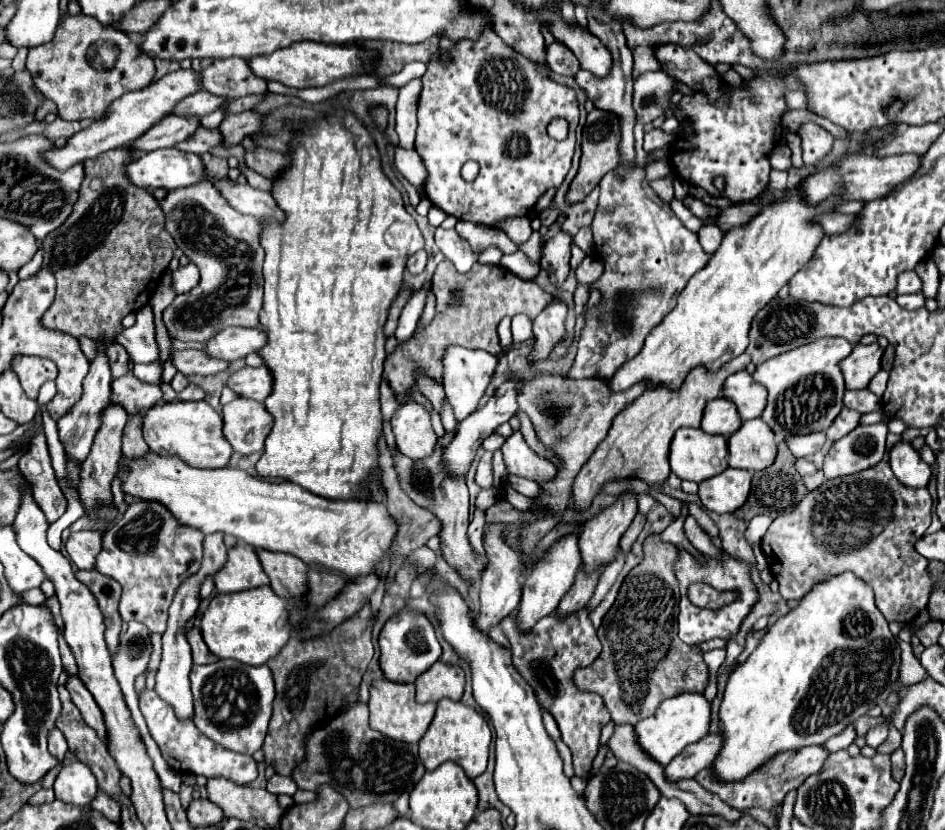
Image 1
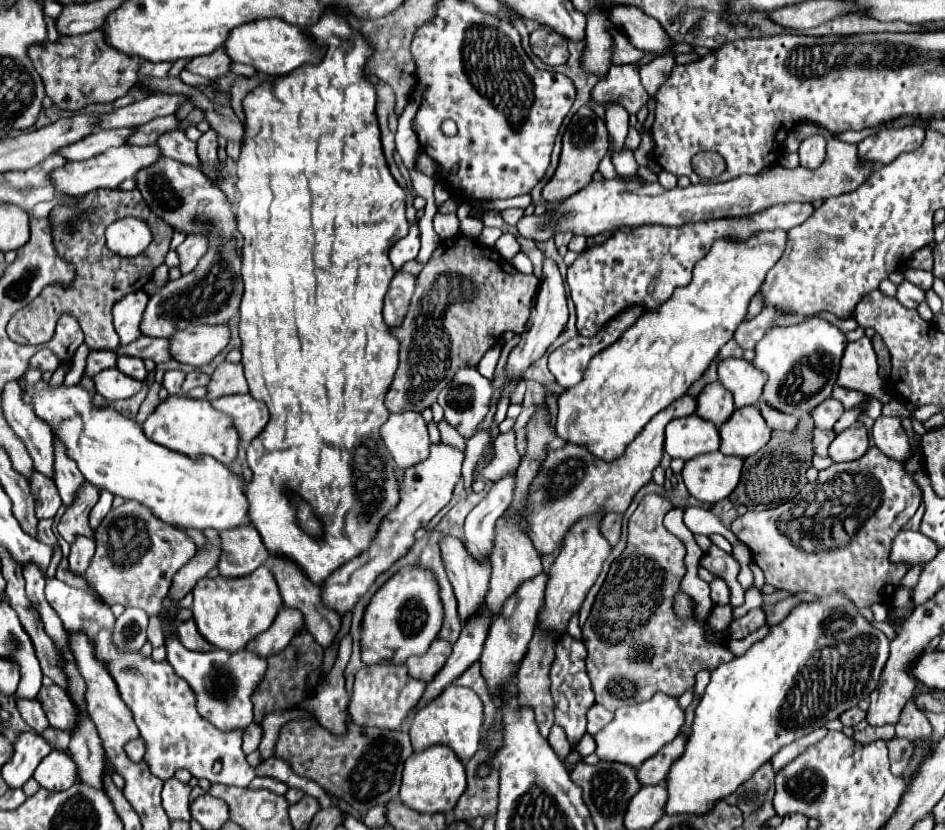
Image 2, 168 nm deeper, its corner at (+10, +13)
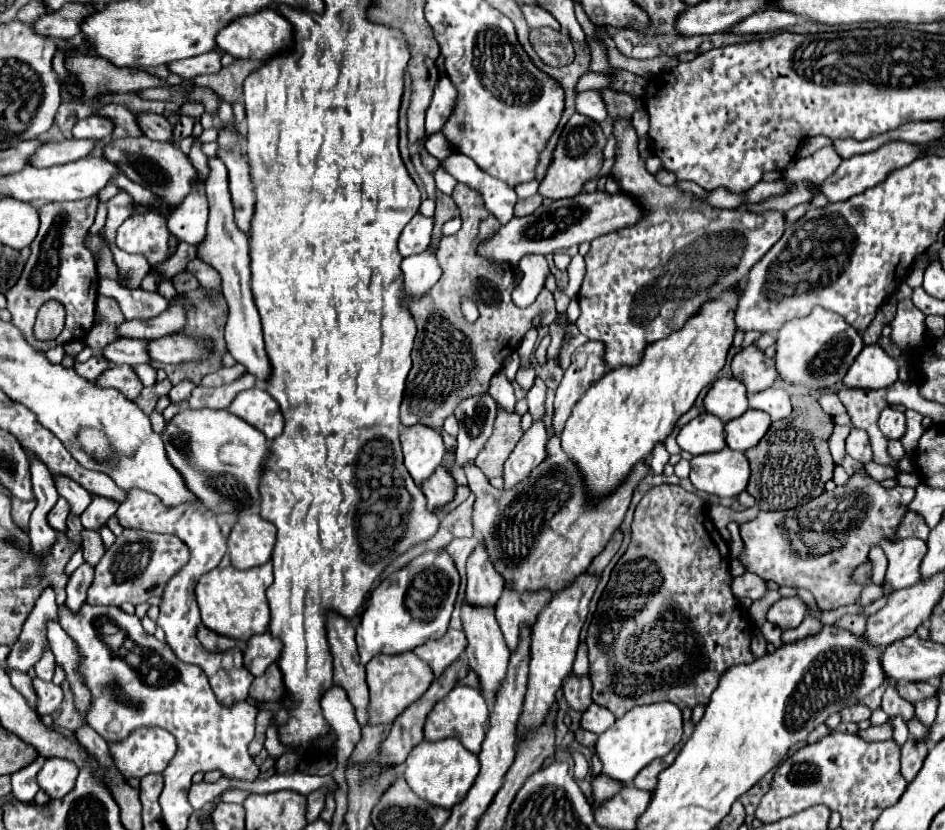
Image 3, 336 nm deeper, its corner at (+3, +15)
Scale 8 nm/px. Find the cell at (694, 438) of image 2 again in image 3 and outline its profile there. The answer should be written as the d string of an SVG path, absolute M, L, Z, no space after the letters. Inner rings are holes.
M702 413L700 417L692 419L686 423L680 433L678 433L678 445L682 451L688 449L724 449L726 439L724 439L724 423L710 415Z

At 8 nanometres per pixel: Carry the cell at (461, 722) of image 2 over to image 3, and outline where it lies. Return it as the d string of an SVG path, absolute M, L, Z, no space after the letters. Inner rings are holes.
M456 685L444 699L440 699L434 709L428 713L424 723L424 737L428 741L438 741L446 737L456 737L468 751L480 753L480 745L484 741L486 733L486 721L488 721L488 705L478 689Z

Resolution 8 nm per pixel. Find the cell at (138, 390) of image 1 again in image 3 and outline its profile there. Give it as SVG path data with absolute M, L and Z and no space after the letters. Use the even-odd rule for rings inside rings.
M110 365L98 379L100 387L114 387L122 391L128 399L136 399L142 391L142 383L136 377L136 371L130 365Z

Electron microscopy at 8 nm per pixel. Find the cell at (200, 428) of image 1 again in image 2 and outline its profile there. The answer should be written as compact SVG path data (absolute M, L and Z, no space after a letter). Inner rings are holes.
M173 395L161 401L155 411L145 419L141 425L145 435L163 447L169 447L173 451L185 453L185 455L211 455L217 461L229 465L237 455L239 435L231 423L231 419L211 407L207 399L191 399L185 395Z

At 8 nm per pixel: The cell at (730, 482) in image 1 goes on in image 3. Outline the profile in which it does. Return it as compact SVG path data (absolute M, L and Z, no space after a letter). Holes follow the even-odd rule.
M722 449L716 453L696 455L690 461L690 481L698 491L718 495L718 497L736 497L740 495L750 477L750 467L744 453L732 449Z

